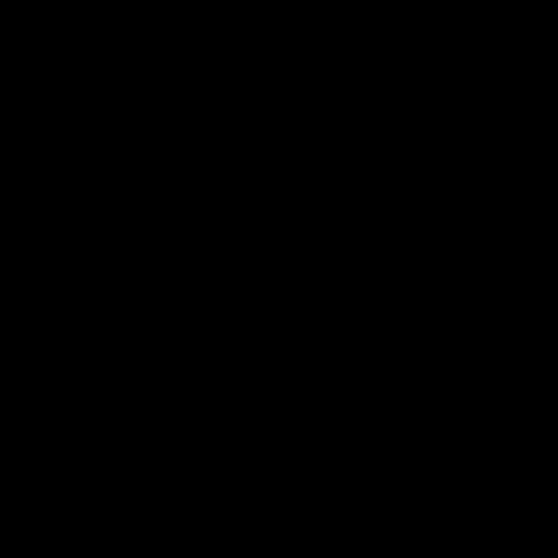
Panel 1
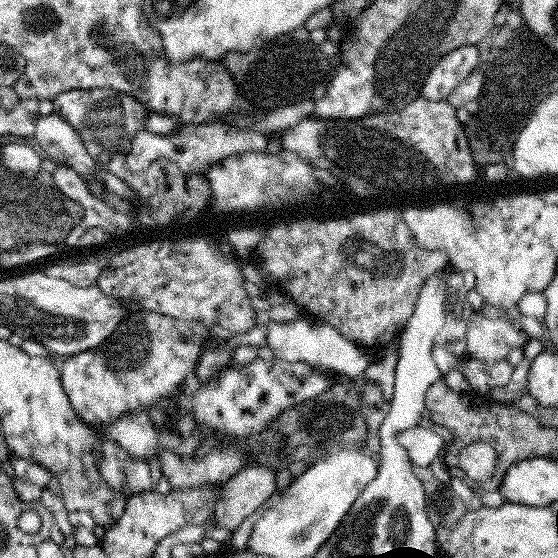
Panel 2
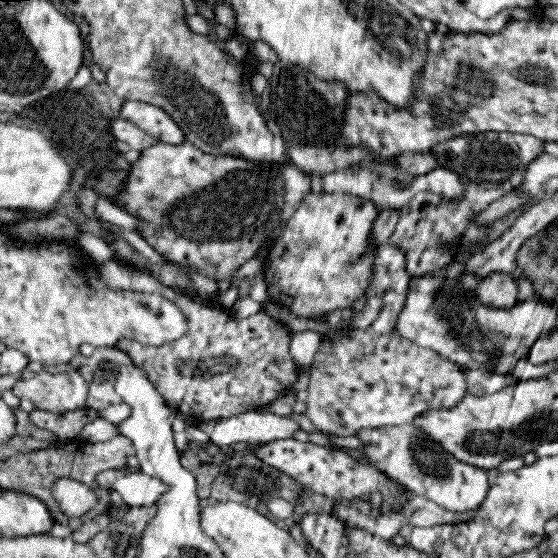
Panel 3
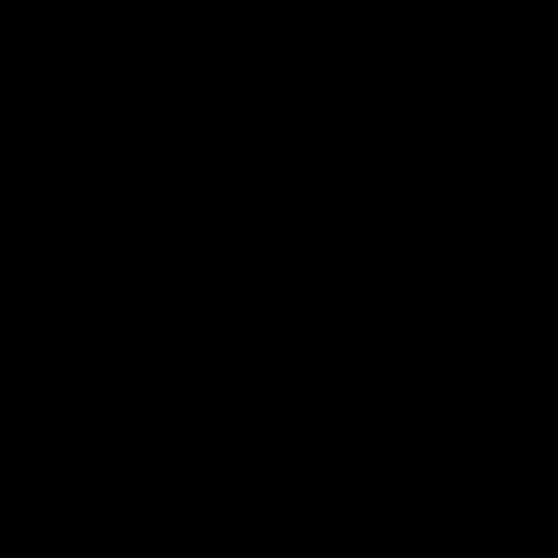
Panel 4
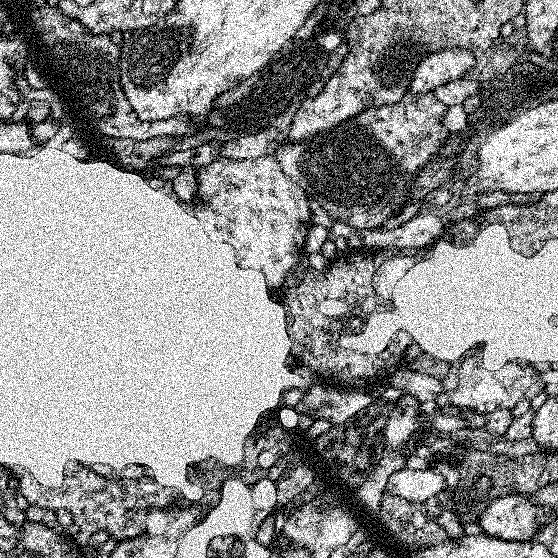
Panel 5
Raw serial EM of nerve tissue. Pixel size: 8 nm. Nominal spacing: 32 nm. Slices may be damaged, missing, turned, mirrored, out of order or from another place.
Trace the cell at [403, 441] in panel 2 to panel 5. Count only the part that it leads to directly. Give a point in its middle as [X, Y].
[415, 486]

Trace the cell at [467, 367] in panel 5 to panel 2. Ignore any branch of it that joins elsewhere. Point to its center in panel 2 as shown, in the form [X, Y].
[489, 340]

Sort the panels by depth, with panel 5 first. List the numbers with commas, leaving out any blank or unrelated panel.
5, 3, 2

